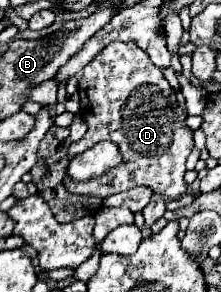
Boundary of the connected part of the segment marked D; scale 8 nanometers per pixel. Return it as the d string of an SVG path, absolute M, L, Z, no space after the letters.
M111 42L107 44L85 68L83 68L83 76L79 80L79 98L81 98L81 110L79 114L85 118L89 130L87 134L79 140L73 142L69 146L69 158L77 156L79 152L91 148L93 144L101 142L101 140L111 140L119 146L121 154L123 154L123 164L97 178L91 182L73 182L69 176L65 176L63 184L67 186L69 192L73 194L87 194L87 196L99 196L105 199L113 194L123 192L123 190L131 190L135 186L149 186L153 192L169 196L171 200L177 200L185 194L187 184L183 180L185 174L185 160L189 156L189 152L193 150L193 132L191 128L185 124L185 110L179 106L177 98L175 98L175 90L169 86L169 82L165 80L163 72L149 60L149 56L139 50L133 42Z

